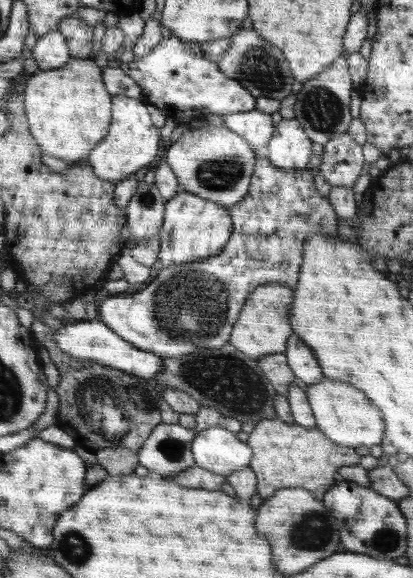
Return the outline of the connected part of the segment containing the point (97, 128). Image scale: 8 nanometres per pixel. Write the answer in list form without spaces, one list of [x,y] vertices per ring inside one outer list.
[[[93,58],[73,59],[63,68],[41,71],[31,77],[25,95],[25,110],[29,116],[31,132],[43,148],[44,154],[61,158],[69,165],[88,162],[97,145],[110,133],[113,122],[114,96],[107,88],[104,68],[99,67]]]

